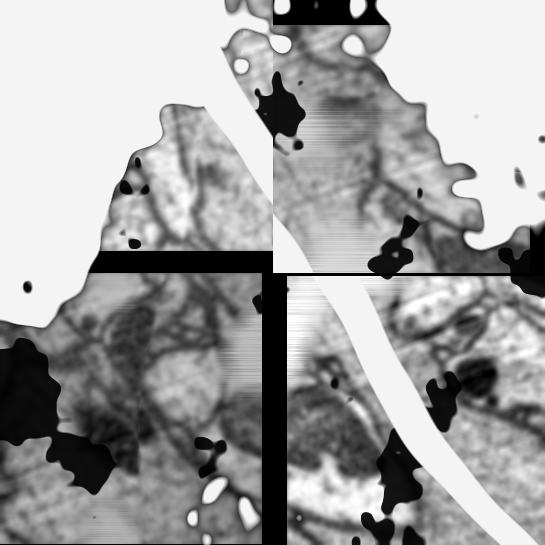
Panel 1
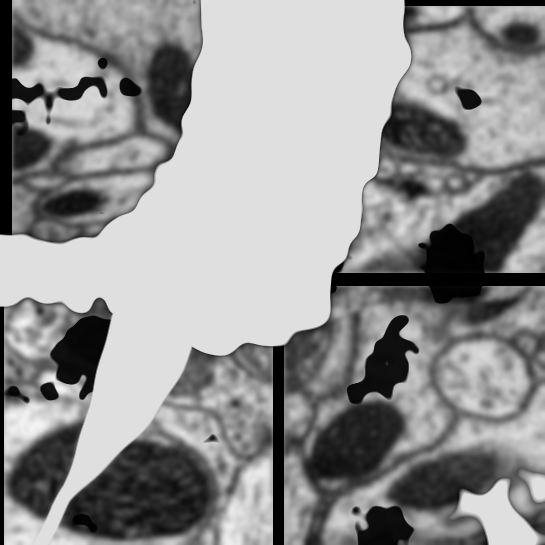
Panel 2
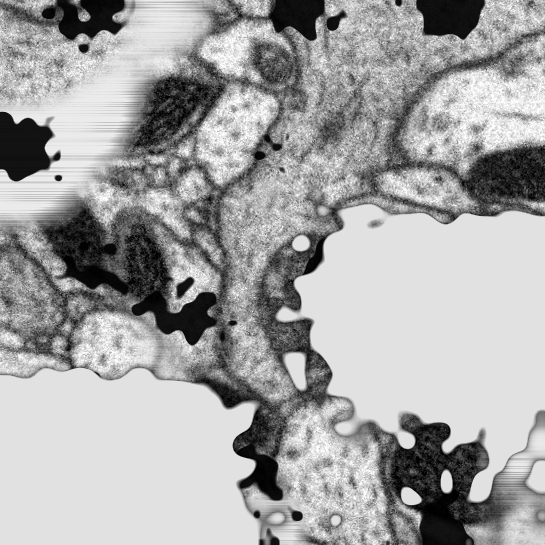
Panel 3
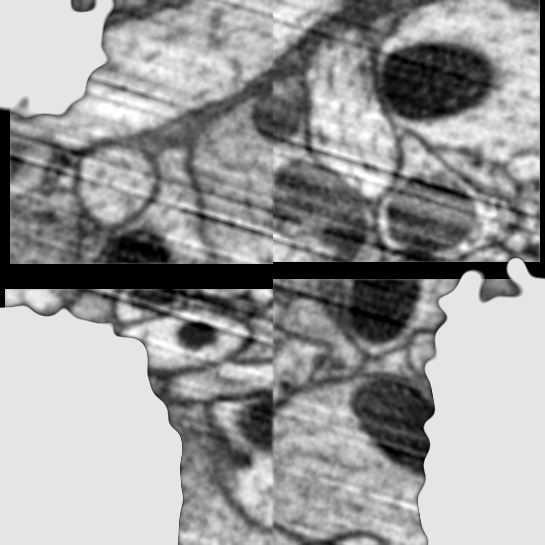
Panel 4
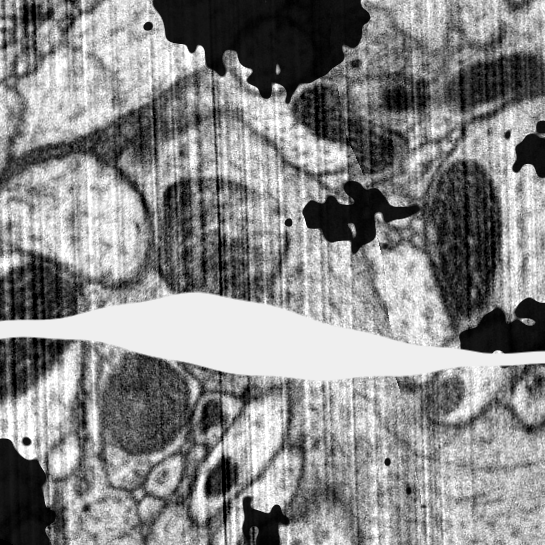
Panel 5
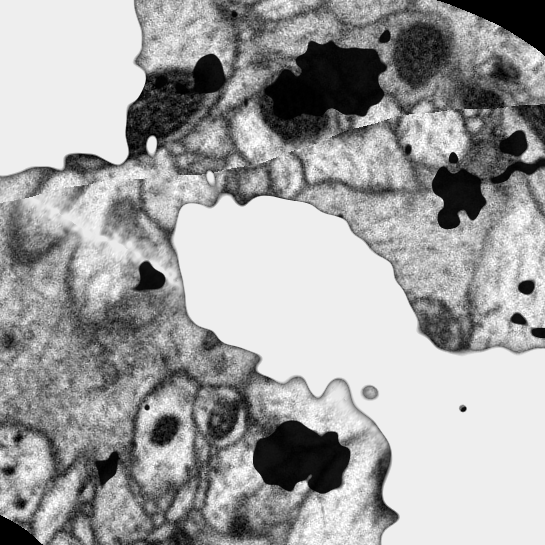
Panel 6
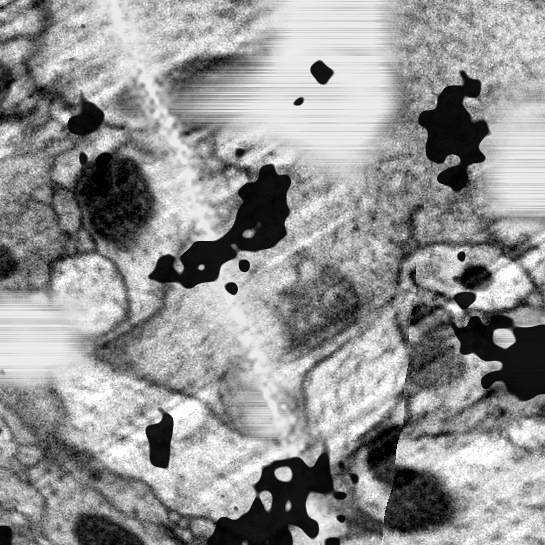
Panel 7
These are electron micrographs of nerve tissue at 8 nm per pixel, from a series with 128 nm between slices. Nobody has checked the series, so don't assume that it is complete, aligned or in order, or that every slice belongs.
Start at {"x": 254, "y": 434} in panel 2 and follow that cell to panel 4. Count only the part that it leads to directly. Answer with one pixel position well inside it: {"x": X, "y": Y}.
{"x": 432, "y": 210}

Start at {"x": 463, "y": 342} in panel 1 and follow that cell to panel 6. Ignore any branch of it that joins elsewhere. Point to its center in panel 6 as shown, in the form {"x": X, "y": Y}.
{"x": 221, "y": 413}

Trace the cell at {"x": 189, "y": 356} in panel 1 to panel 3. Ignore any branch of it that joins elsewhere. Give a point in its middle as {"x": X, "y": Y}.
{"x": 226, "y": 141}

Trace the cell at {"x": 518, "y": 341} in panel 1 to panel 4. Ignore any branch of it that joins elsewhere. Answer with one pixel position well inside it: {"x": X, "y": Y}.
{"x": 190, "y": 337}

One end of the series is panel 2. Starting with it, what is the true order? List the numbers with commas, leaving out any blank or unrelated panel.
2, 3, 5, 4, 7, 6, 1

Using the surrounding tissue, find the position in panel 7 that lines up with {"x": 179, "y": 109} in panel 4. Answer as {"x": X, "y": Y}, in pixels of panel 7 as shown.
{"x": 152, "y": 384}

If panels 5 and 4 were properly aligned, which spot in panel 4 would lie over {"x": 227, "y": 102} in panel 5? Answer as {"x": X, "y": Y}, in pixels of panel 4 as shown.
{"x": 194, "y": 163}

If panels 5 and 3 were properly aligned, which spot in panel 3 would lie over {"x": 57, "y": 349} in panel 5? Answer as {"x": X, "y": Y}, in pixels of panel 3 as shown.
{"x": 434, "y": 432}

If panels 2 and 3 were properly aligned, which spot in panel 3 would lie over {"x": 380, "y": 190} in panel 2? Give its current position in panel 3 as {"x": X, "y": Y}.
{"x": 167, "y": 178}

